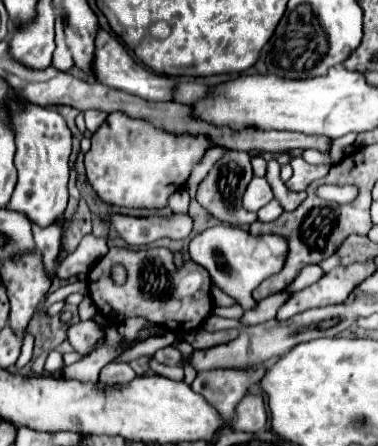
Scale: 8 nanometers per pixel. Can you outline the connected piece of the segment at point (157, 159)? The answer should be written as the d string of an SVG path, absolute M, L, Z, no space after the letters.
M111 112L99 130L91 136L91 150L85 154L85 170L91 188L97 192L99 200L111 206L123 208L147 208L161 210L167 206L167 200L173 192L181 190L191 176L195 164L199 164L209 148L215 142L209 134L191 134L191 132L167 132L153 126L143 118L129 118L123 112Z

